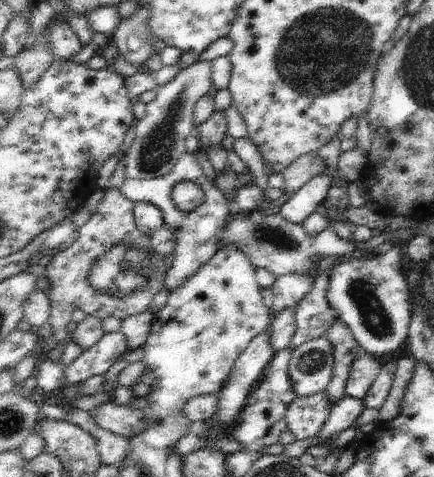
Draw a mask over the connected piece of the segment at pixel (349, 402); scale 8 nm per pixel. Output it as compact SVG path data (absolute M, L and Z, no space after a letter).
M345 396L342 402L335 406L333 416L329 418L328 424L322 428L322 432L318 434L322 438L322 442L324 442L321 445L326 446L326 448L328 446L332 447L332 440L355 426L356 420L362 416L362 412L366 408L366 400L364 398Z

